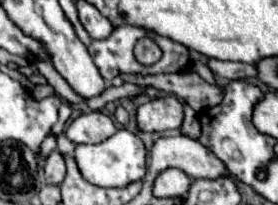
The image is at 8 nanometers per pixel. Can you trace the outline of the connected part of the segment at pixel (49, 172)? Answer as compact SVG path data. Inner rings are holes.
M55 149L45 161L45 181L49 185L61 185L65 179L65 161L63 155Z

